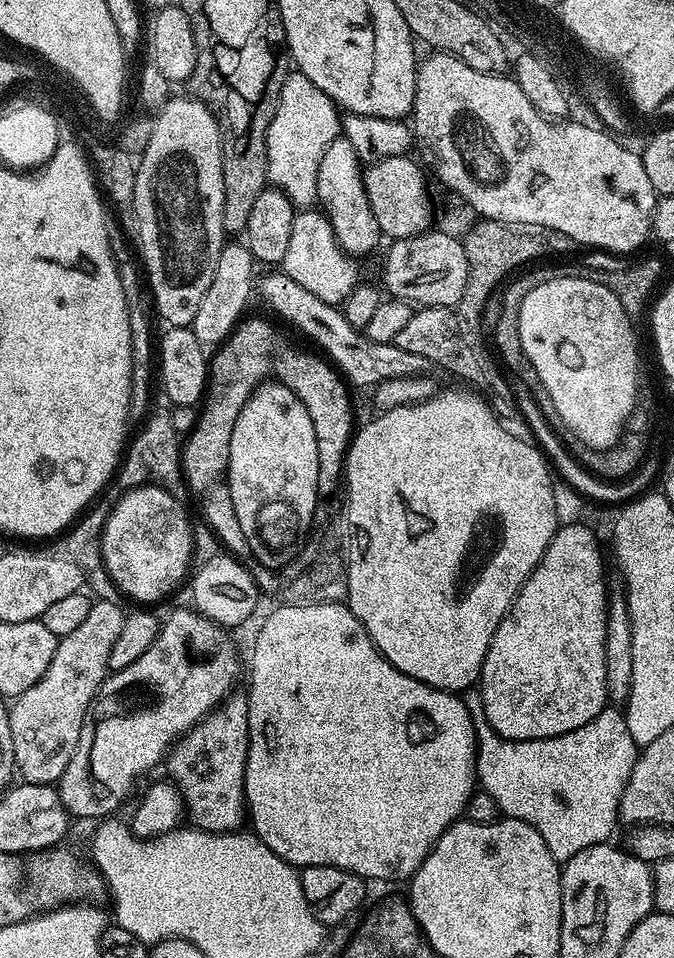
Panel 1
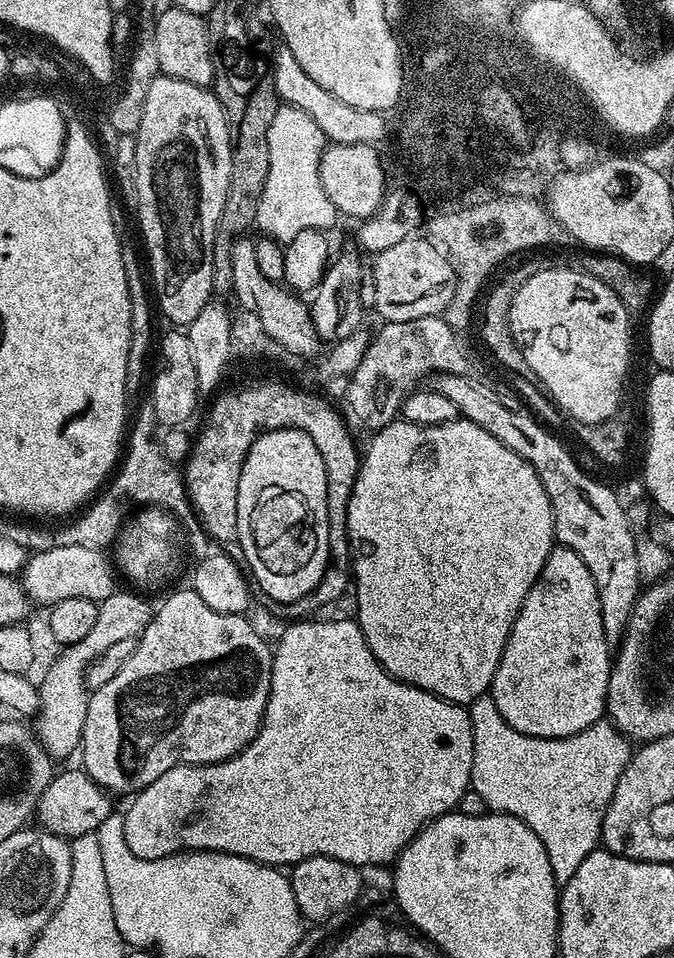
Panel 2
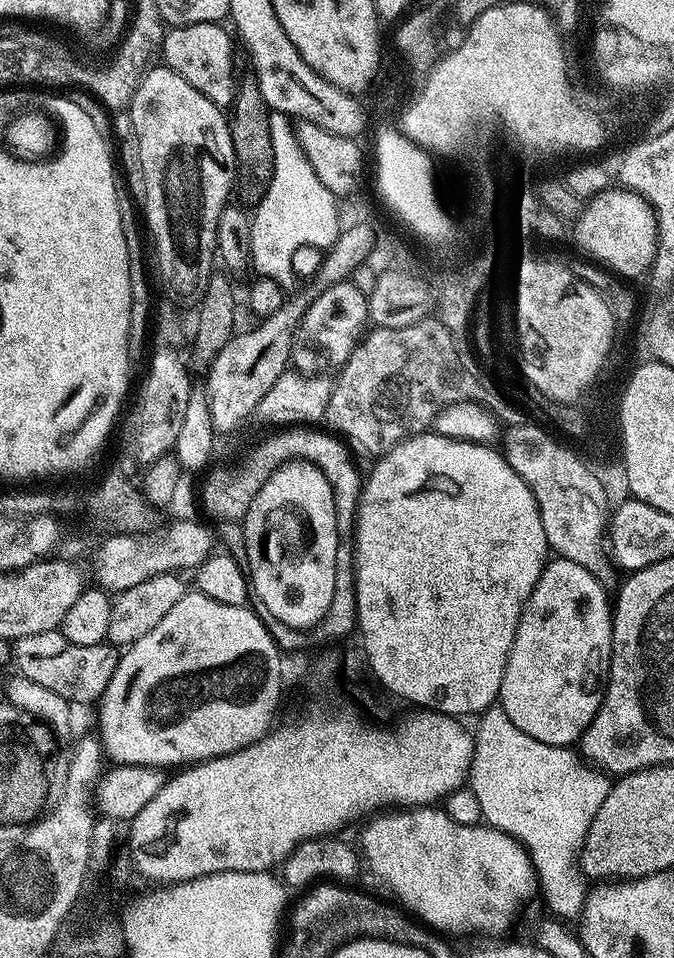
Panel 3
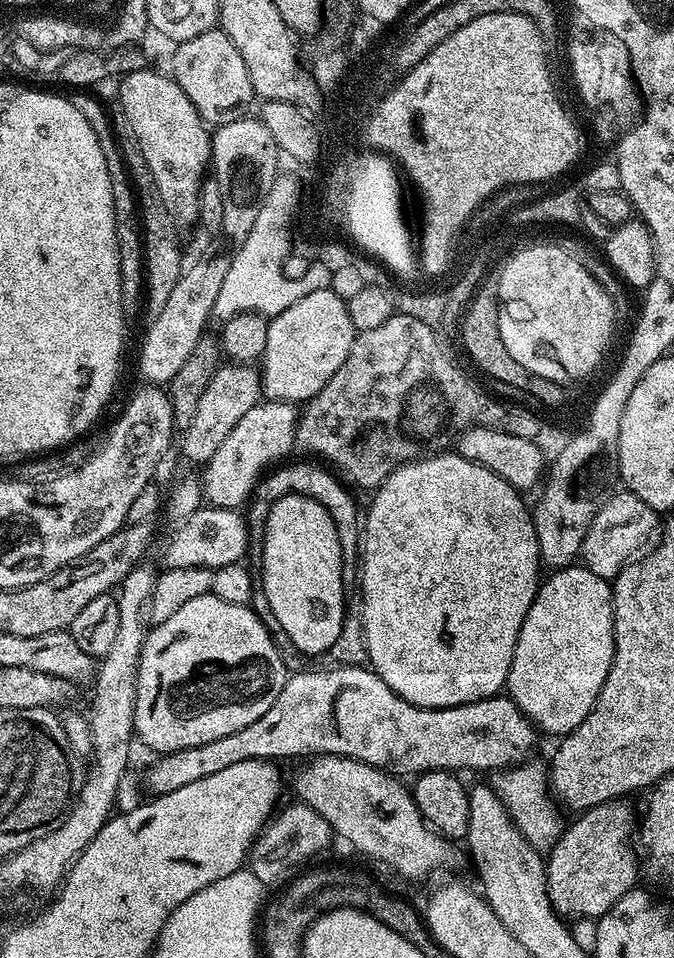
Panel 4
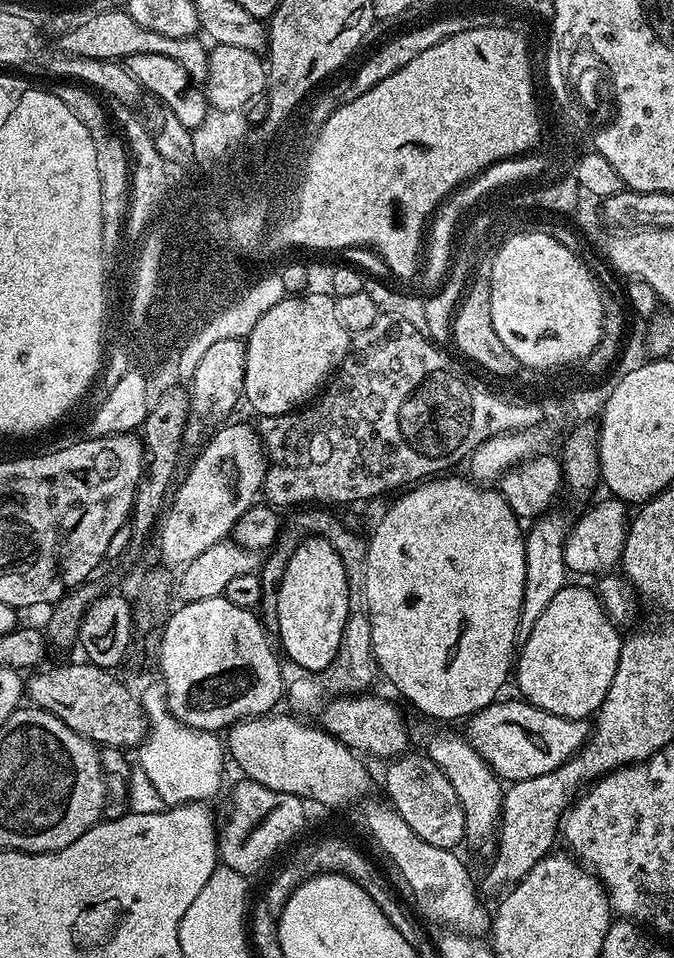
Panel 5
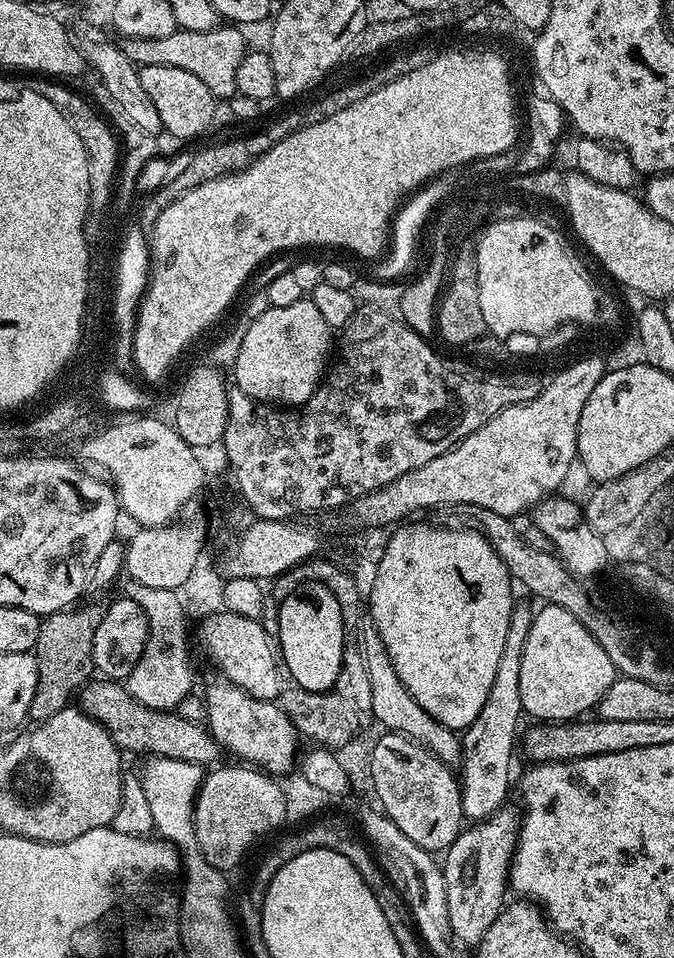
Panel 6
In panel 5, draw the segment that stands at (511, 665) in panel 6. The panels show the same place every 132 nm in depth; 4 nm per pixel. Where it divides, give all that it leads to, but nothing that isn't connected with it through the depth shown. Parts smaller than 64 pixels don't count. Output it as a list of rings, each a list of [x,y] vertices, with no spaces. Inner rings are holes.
[[[549,511],[531,521],[532,529],[527,529],[524,538],[524,553],[526,554],[526,582],[522,594],[522,610],[518,618],[517,645],[530,638],[530,630],[534,630],[534,622],[542,618],[542,610],[550,606],[554,594],[562,590],[569,583],[570,573],[564,561],[564,542],[568,537],[570,520],[558,513]],[[549,515],[549,516],[548,516]]]

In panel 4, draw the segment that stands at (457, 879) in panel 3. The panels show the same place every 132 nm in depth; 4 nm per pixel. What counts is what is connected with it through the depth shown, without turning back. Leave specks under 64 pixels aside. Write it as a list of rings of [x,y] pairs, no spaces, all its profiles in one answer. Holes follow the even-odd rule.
[[[314,756],[301,764],[304,765],[296,772],[296,792],[300,795],[297,797],[315,812],[322,814],[322,818],[326,818],[333,830],[350,838],[360,856],[369,856],[372,862],[380,861],[392,868],[397,877],[404,879],[405,876],[408,880],[420,880],[427,872],[436,872],[455,858],[453,841],[425,824],[424,816],[418,810],[403,779],[384,772],[381,768],[364,764],[361,760],[351,760],[345,756]]]

